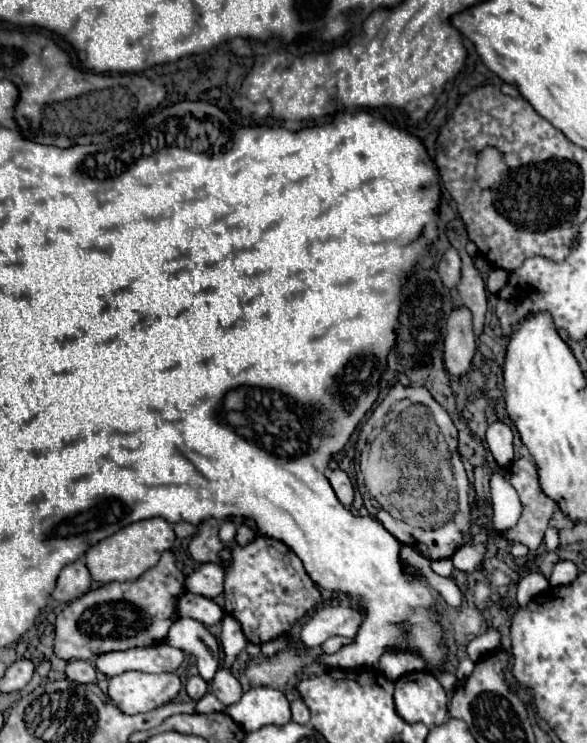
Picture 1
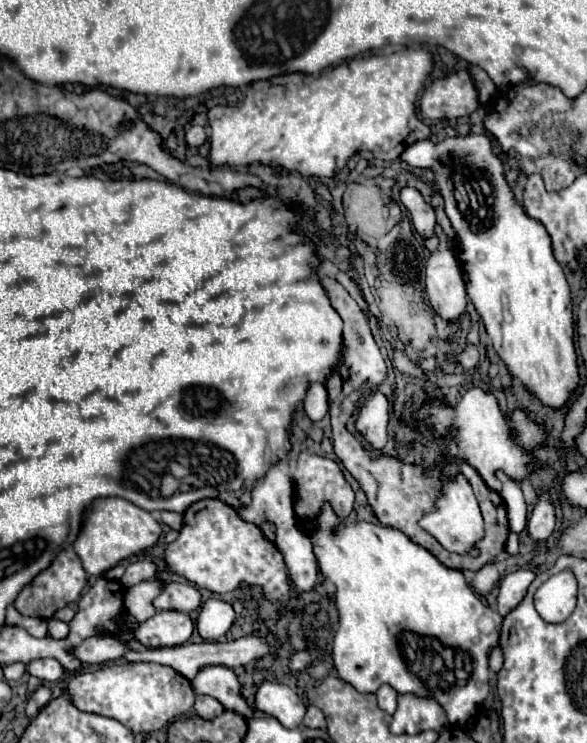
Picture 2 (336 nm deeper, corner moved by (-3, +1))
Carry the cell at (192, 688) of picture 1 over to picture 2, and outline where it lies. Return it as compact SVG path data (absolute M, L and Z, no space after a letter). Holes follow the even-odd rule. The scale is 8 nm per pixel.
M201 694L197 696L193 708L201 718L207 718L207 720L211 720L223 712L223 704L219 700L215 700L211 696L201 696Z

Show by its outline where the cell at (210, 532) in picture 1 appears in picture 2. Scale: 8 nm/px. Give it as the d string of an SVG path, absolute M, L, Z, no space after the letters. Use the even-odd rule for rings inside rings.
M219 498L199 500L187 508L179 538L165 550L165 562L173 572L217 594L231 592L241 582L247 582L259 586L267 600L285 602L291 598L287 566L277 546L267 540L255 524L243 522L239 514Z

